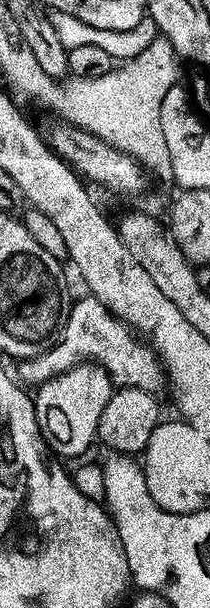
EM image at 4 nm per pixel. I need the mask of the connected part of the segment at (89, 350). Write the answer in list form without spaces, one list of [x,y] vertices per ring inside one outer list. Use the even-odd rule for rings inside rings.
[[[93,297],[85,298],[79,303],[77,300],[71,306],[70,316],[66,318],[66,325],[60,332],[62,340],[55,347],[47,346],[33,359],[21,360],[17,364],[17,378],[23,384],[41,385],[53,375],[59,375],[72,366],[89,361],[104,368],[109,373],[110,380],[118,387],[135,387],[153,393],[160,392],[161,387],[165,388],[168,380],[154,348],[145,338],[139,337],[129,323],[113,315],[100,300]]]

